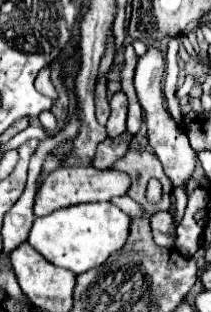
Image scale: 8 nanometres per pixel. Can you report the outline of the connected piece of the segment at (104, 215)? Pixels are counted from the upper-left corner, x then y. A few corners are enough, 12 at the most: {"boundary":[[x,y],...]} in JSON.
{"boundary":[[111,202],[35,218],[27,242],[87,272],[121,250],[129,216]]}

